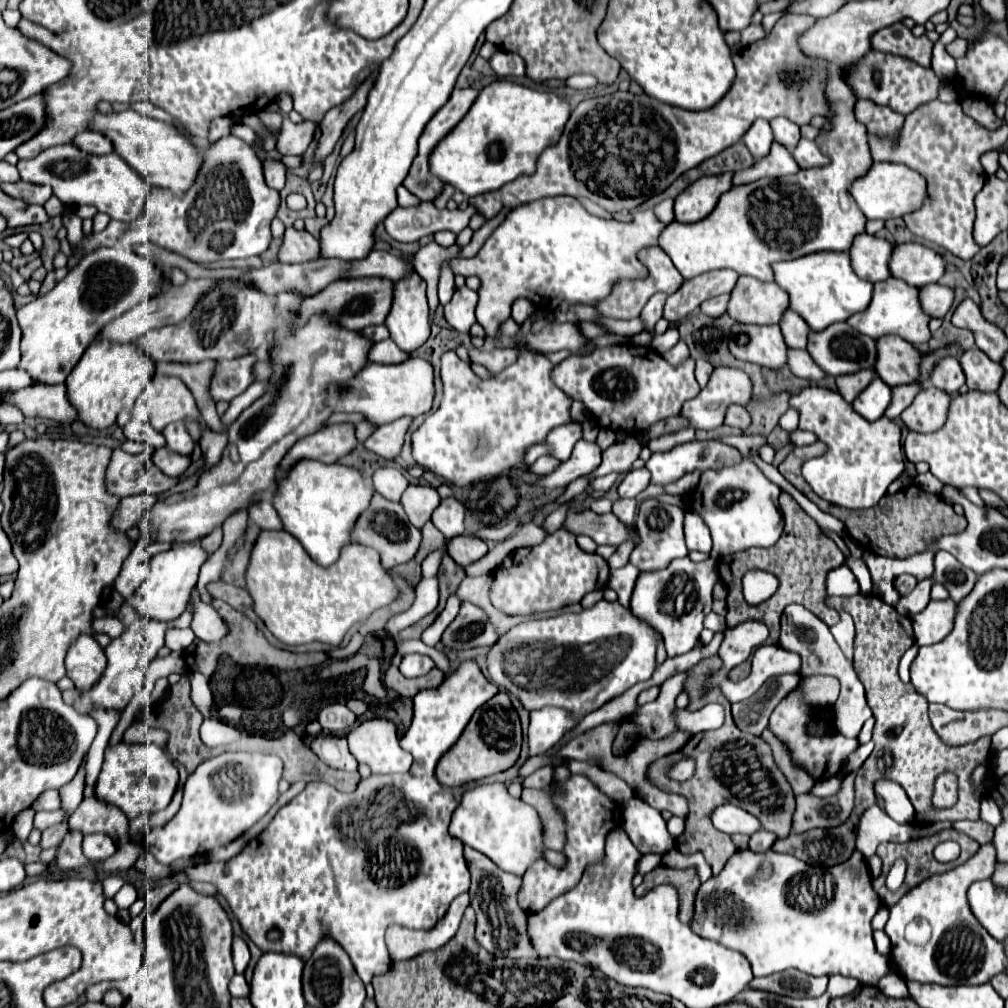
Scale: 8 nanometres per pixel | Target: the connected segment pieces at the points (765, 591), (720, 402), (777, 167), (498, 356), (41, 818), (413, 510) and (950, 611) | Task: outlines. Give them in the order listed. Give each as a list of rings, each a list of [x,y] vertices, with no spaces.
[[[750,570],[744,576],[744,596],[746,596],[746,602],[750,604],[762,604],[776,592],[776,588],[778,588],[776,576],[768,572]]]
[[[714,368],[714,374],[712,374],[710,382],[706,384],[706,388],[702,388],[702,392],[696,398],[684,402],[680,416],[686,418],[694,430],[714,430],[718,426],[722,426],[726,408],[734,402],[748,404],[750,394],[752,394],[752,382],[748,376],[744,376],[742,370],[738,370],[738,368]]]
[[[774,142],[772,144],[772,152],[758,160],[752,168],[748,168],[746,172],[738,172],[734,174],[734,184],[748,184],[748,182],[754,182],[758,178],[780,178],[780,176],[786,176],[786,174],[794,174],[798,172],[800,166],[792,160],[792,154],[788,150],[784,150],[782,144]]]
[[[474,348],[469,352],[472,363],[486,366],[490,372],[500,372],[504,366],[510,366],[512,360],[516,360],[516,356],[518,356],[516,350],[482,351]]]
[[[56,810],[56,812],[36,812],[34,816],[34,828],[38,828],[40,832],[52,824],[56,824],[56,816],[64,816],[62,810]]]
[[[410,486],[402,496],[402,506],[416,528],[432,520],[432,512],[440,506],[440,494],[430,486]]]
[[[951,599],[930,600],[928,606],[920,614],[914,616],[914,638],[918,646],[936,644],[944,640],[948,632],[954,628],[957,604]]]

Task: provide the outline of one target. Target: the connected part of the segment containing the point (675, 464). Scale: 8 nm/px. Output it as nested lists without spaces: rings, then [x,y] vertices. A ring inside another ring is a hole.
[[[718,440],[708,442],[688,442],[674,446],[668,452],[656,452],[646,462],[648,472],[652,474],[652,484],[666,486],[680,480],[684,474],[692,470],[708,470],[708,468],[724,468],[732,466],[740,460],[740,452]]]

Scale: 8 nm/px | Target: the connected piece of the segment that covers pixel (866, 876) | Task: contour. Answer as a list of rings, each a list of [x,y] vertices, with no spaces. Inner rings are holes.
[[[750,850],[736,852],[718,876],[712,876],[700,886],[690,928],[702,938],[742,952],[750,960],[756,978],[796,968],[812,976],[852,976],[862,984],[876,986],[882,976],[892,972],[892,962],[888,956],[876,952],[872,940],[870,922],[882,902],[872,890],[872,876],[868,872],[866,858],[856,850],[848,862],[832,868],[832,880],[836,880],[836,888],[832,888],[832,900],[828,900],[828,904],[824,904],[820,912],[800,912],[800,908],[792,908],[792,904],[788,904],[788,884],[792,884],[792,876],[799,876],[800,872],[804,872],[804,864],[806,863],[795,856],[778,854],[774,850],[762,854]]]

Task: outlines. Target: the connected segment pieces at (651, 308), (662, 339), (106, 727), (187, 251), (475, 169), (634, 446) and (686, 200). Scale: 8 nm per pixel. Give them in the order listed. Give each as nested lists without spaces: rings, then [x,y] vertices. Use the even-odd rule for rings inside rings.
[[[656,294],[656,296],[652,296],[652,298],[648,300],[648,304],[644,306],[644,310],[642,310],[642,318],[644,318],[644,322],[646,322],[648,332],[650,332],[650,328],[654,328],[654,324],[662,318],[664,300],[666,300],[664,294]]]
[[[668,328],[666,334],[662,334],[662,336],[654,336],[654,340],[652,340],[652,348],[654,348],[656,352],[664,354],[664,352],[668,352],[676,342],[678,342],[678,330],[676,330],[676,328]]]
[[[95,709],[91,712],[91,716],[98,722],[98,734],[96,734],[96,776],[102,768],[104,762],[104,750],[108,746],[110,734],[114,732],[114,728],[118,726],[121,711]]]
[[[226,136],[204,152],[204,166],[196,184],[186,194],[176,194],[166,188],[152,188],[144,214],[130,222],[122,246],[152,242],[172,250],[192,262],[216,260],[246,260],[260,256],[270,246],[270,222],[280,206],[276,190],[268,188],[262,174],[262,164],[252,146],[236,136]],[[222,234],[222,246],[212,248],[212,238]]]
[[[508,80],[492,82],[478,94],[466,118],[436,146],[430,156],[430,172],[468,198],[502,188],[502,184],[536,172],[540,152],[560,140],[570,112],[568,100],[554,92],[532,90]]]
[[[626,438],[622,444],[612,444],[608,450],[602,452],[602,461],[598,470],[588,476],[588,482],[592,482],[596,476],[608,474],[608,472],[628,472],[632,462],[638,460],[642,450],[642,442],[636,438]]]
[[[732,172],[722,176],[706,176],[690,184],[674,202],[674,220],[682,224],[694,224],[704,220],[716,206],[722,192],[732,188]]]

